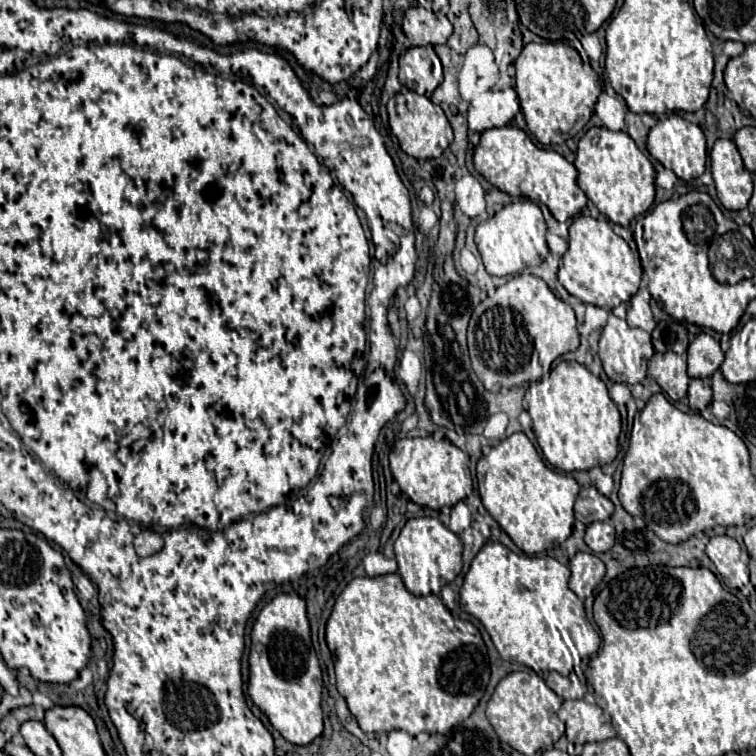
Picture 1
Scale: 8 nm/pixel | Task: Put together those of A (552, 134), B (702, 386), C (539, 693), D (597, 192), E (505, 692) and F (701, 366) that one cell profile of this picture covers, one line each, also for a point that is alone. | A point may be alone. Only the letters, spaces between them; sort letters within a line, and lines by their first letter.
A
B
C E
D
F

